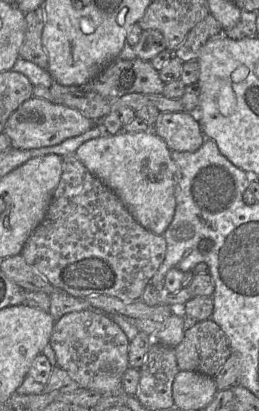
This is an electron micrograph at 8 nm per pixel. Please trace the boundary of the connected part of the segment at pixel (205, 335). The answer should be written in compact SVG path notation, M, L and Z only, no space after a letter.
M208 319L187 328L174 352L180 371L214 377L230 356L231 347L219 325Z

